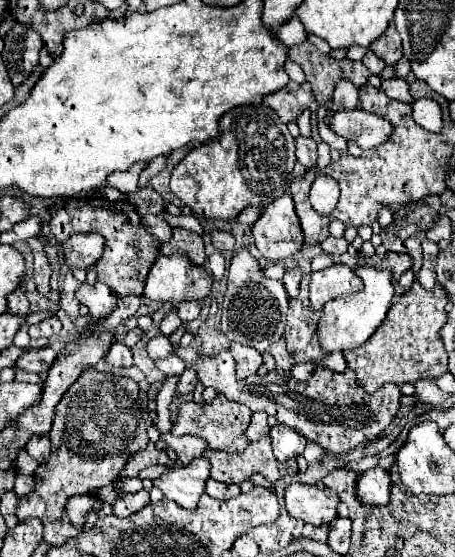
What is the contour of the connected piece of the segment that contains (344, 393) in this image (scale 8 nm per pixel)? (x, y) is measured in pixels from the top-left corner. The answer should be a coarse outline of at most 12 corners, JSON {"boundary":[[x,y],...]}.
{"boundary":[[172,343],[206,387],[264,411],[330,455],[376,439],[400,389],[366,393],[352,369],[242,379],[230,353]]}

